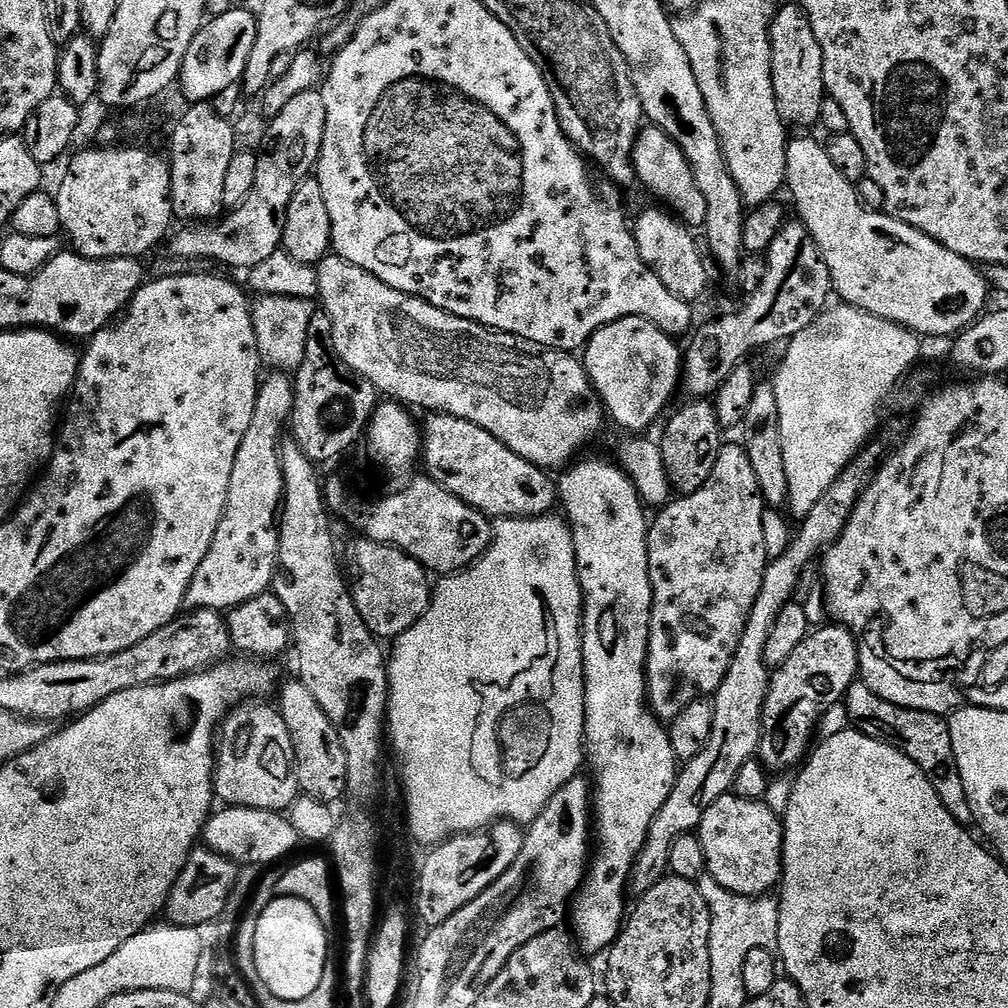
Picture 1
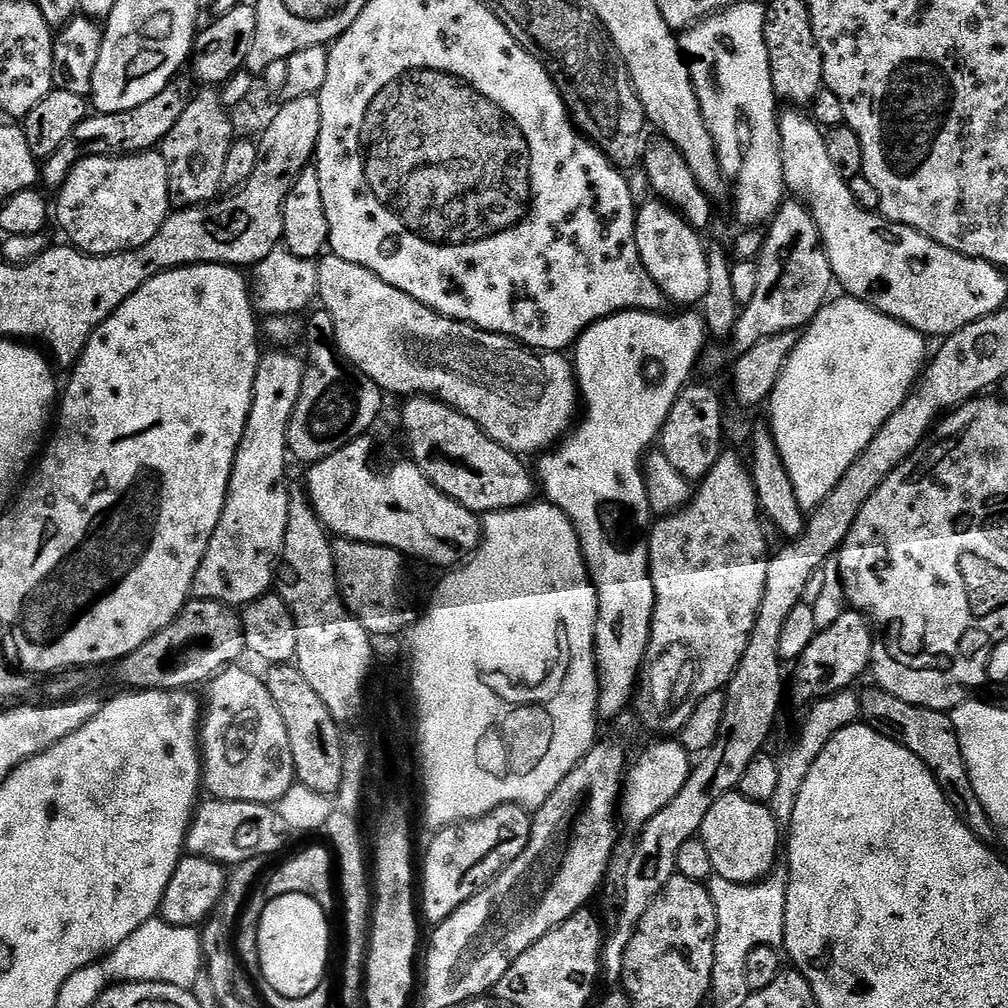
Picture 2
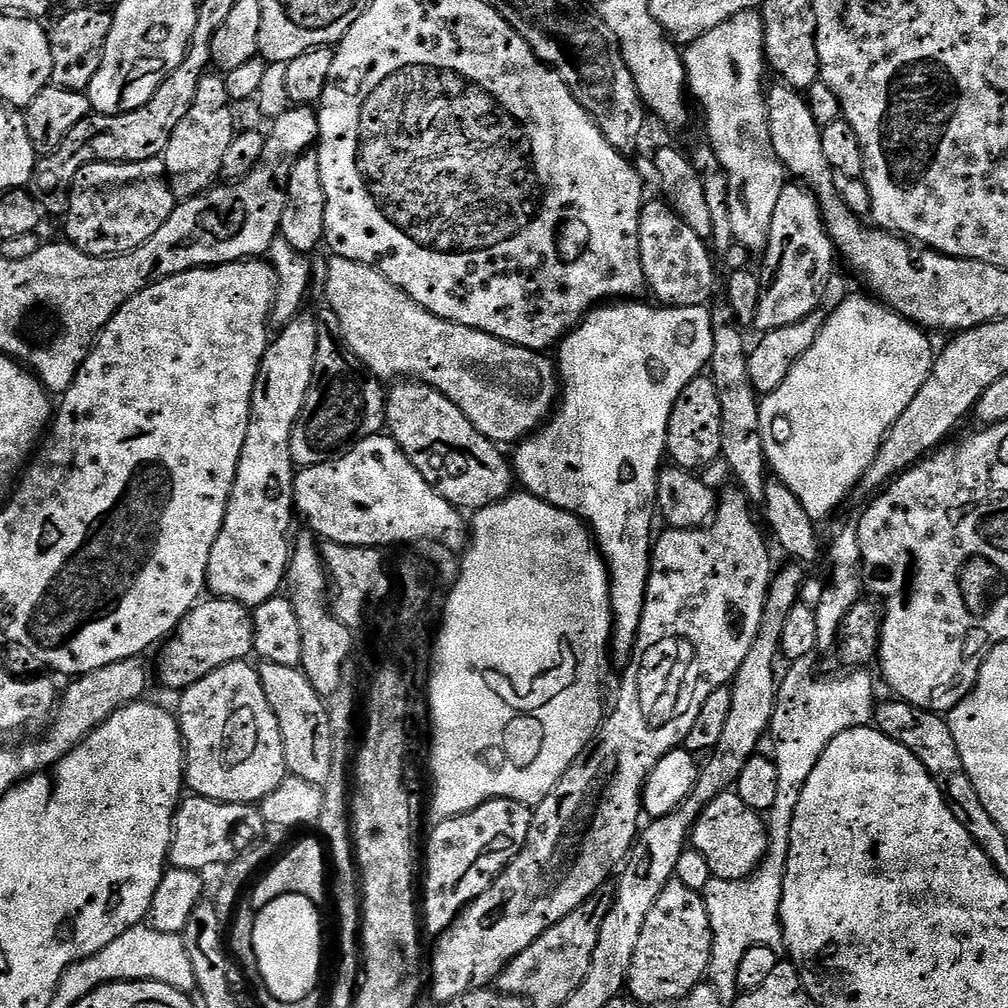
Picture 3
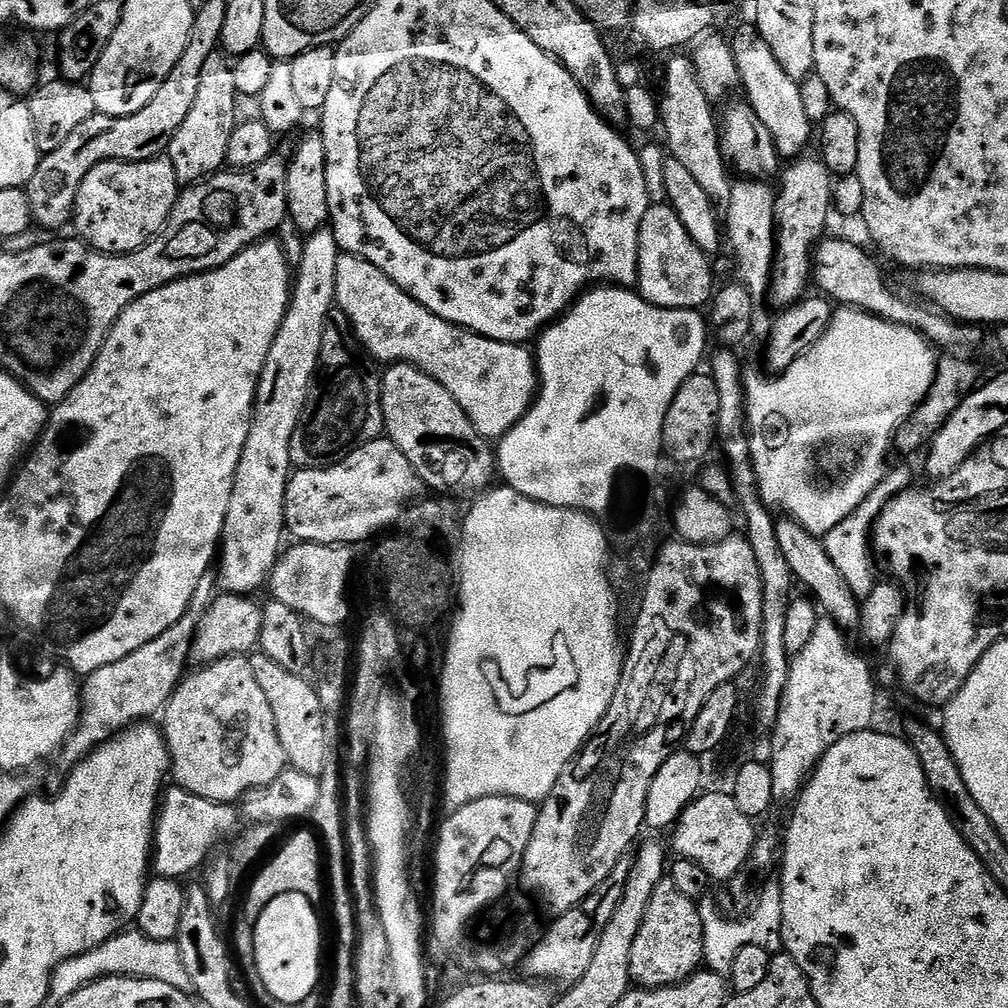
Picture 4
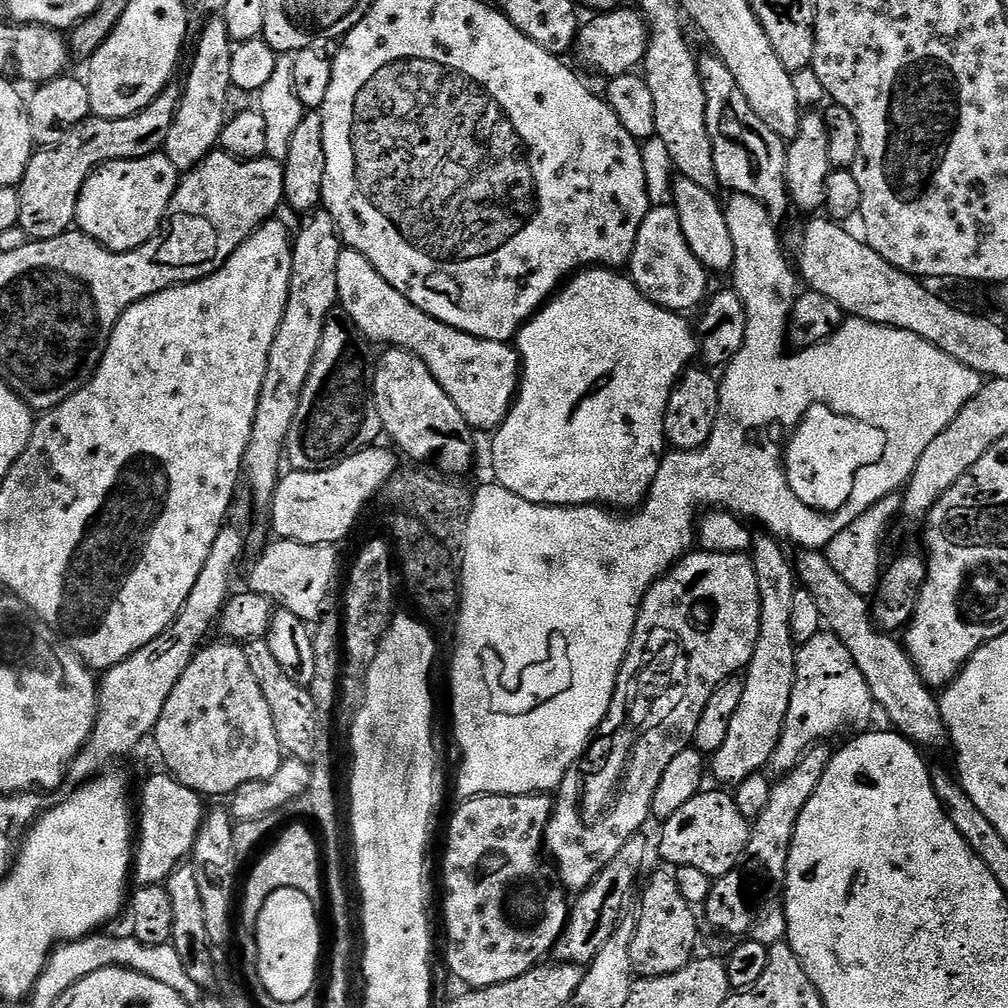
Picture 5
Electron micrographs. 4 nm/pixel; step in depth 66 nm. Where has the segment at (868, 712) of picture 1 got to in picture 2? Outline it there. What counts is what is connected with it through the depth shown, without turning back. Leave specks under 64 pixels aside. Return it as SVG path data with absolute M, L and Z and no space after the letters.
M873 690L859 693L860 713L863 723L878 734L890 738L895 744L901 744L910 754L917 756L930 770L930 774L938 782L948 803L953 809L962 813L962 819L977 836L987 837L990 832L988 815L976 802L976 795L968 777L968 771L962 758L962 750L958 746L958 738L952 730L952 721L943 712L935 712L922 706L913 706L894 698L889 692Z

